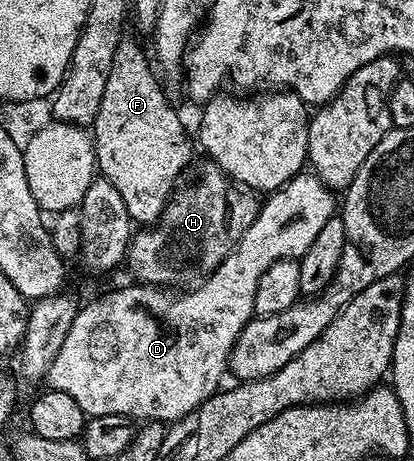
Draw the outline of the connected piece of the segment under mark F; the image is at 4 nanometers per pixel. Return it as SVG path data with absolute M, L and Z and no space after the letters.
M122 38L115 46L115 62L111 62L111 74L107 74L107 90L103 90L103 102L99 102L99 114L95 114L91 125L96 167L100 175L115 190L119 190L119 198L123 198L123 206L127 206L130 221L137 226L153 226L161 219L175 189L181 171L189 164L195 152L195 144L185 133L185 124L181 116L169 105L157 76L153 73L154 65L145 57L141 44L137 40Z

